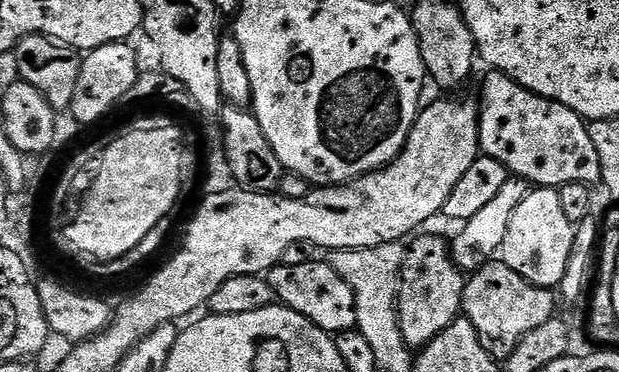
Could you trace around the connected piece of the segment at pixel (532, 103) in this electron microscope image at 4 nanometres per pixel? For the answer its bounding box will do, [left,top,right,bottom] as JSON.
[478,70,602,189]

